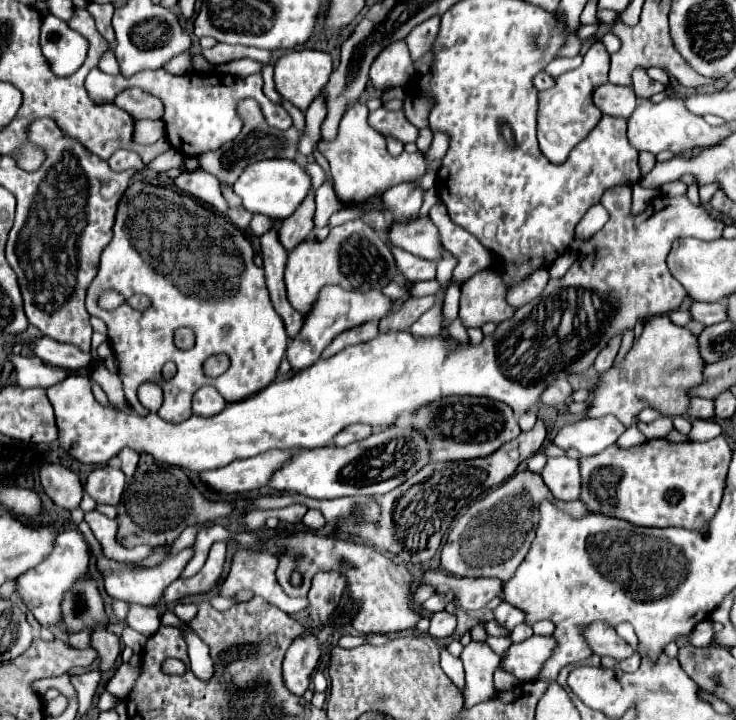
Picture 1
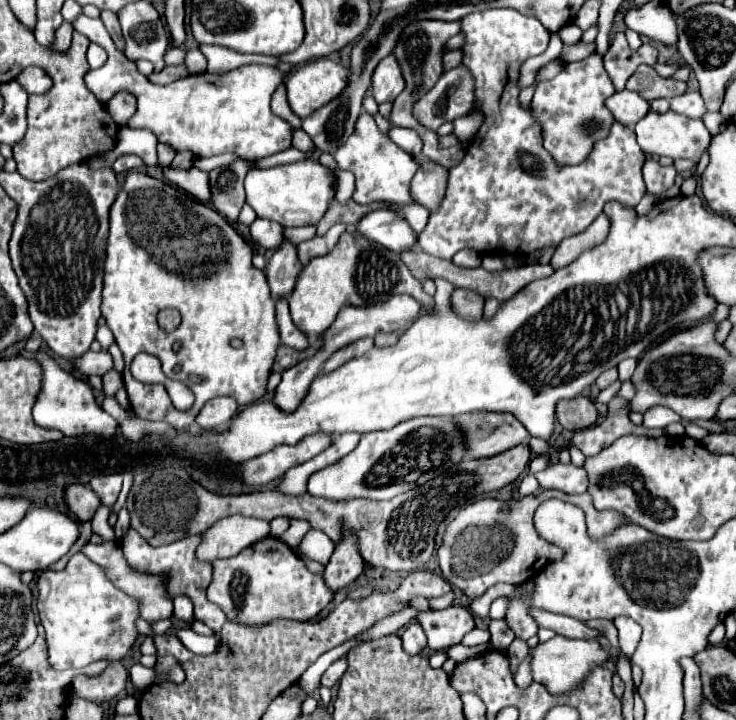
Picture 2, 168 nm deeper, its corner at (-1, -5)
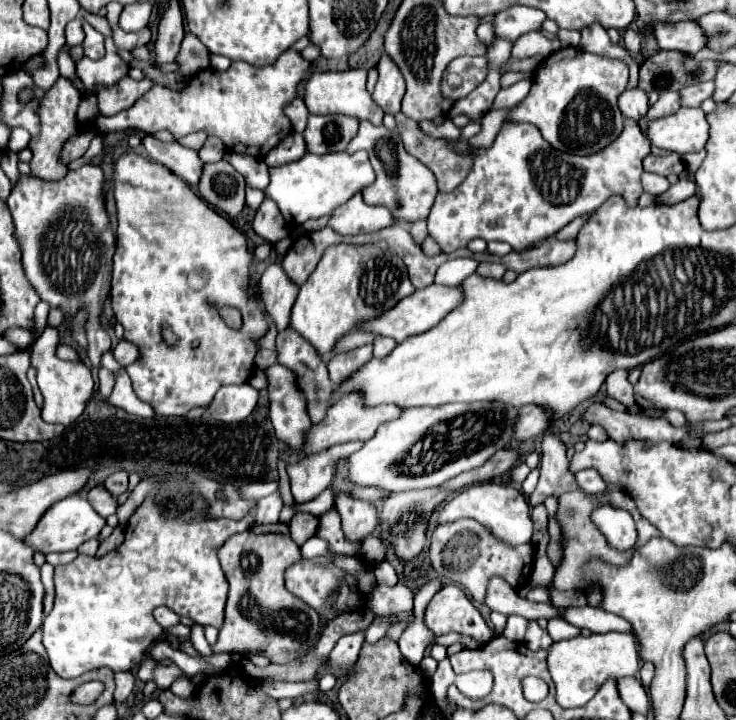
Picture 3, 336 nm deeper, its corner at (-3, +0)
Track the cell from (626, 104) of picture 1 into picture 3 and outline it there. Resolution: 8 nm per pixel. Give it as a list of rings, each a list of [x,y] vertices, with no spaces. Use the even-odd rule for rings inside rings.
[[[634,87],[634,89],[626,89],[620,97],[618,97],[618,105],[620,105],[620,111],[622,115],[634,119],[634,121],[640,121],[646,113],[648,113],[648,95]]]

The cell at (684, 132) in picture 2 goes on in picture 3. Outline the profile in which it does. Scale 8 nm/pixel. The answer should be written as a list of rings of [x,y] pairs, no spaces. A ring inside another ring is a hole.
[[[682,107],[674,115],[648,121],[646,137],[652,145],[678,155],[702,151],[708,141],[708,121],[702,109]]]

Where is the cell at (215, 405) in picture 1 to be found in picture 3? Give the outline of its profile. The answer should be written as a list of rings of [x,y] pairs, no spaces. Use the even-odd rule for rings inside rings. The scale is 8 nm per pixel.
[[[226,385],[222,387],[212,403],[208,405],[208,413],[214,421],[224,423],[240,423],[244,421],[252,409],[256,407],[258,391],[250,385]]]

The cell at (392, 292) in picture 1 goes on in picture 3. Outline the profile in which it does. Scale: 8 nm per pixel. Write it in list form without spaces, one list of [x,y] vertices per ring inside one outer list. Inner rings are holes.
[[[450,259],[444,265],[440,265],[440,269],[436,271],[434,283],[438,285],[460,285],[468,275],[472,275],[476,271],[478,263],[474,259]]]

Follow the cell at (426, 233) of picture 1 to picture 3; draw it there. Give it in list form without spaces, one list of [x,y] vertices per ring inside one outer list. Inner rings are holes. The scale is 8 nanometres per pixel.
[[[356,193],[348,203],[340,205],[330,219],[330,227],[336,233],[348,235],[348,233],[376,233],[380,229],[386,229],[388,225],[394,225],[392,213],[384,207],[370,207],[362,201],[362,195]]]

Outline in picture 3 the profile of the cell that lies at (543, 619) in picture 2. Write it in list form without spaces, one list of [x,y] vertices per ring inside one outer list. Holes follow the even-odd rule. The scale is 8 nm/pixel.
[[[494,577],[488,585],[486,605],[492,611],[504,613],[504,615],[522,615],[526,619],[562,619],[562,611],[554,607],[552,603],[532,603],[528,599],[522,599],[512,585],[508,585],[504,579]]]

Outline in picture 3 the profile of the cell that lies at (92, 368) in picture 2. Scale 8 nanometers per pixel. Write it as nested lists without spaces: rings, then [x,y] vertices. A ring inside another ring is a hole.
[[[122,339],[122,341],[112,349],[112,355],[114,355],[114,359],[116,359],[122,367],[126,367],[126,365],[130,365],[132,361],[136,361],[138,349],[136,349],[134,345],[130,345],[128,341]]]

